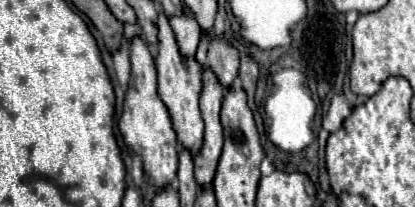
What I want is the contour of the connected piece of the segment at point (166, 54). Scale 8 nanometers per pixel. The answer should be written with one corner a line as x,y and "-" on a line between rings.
162,16
158,18
158,58
156,58
156,68
158,68
158,96
162,98
162,102
166,104
170,116
172,116
172,124
176,130
176,138
178,144
182,148
186,148
192,156
196,156
202,150
202,132
204,132
204,124
202,124
202,116
198,112
198,100
200,100
200,92
202,92
202,70
200,64
194,58
184,58
178,52
178,46
174,44
174,32
170,32
170,24
168,18

